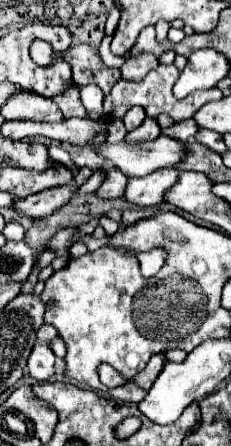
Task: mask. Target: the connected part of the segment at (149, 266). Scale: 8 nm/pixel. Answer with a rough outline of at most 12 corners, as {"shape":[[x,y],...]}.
{"shape":[[163,249],[136,254],[145,279],[159,273],[165,261]]}

